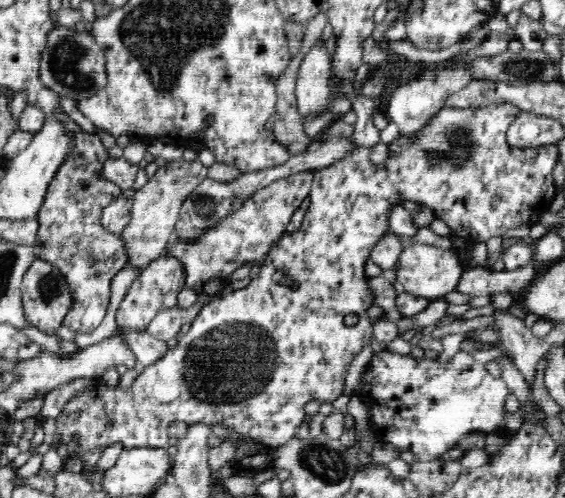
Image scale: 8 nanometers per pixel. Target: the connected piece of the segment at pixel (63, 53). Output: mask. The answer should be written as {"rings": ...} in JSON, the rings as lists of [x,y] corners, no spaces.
{"rings":[[[55,25],[47,33],[47,45],[39,59],[39,78],[45,86],[62,97],[82,100],[95,95],[107,85],[105,54],[91,33],[79,32],[75,28]]]}

